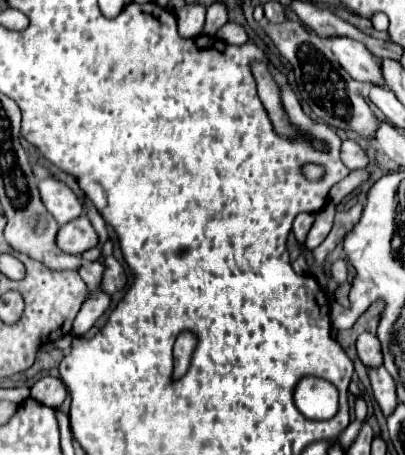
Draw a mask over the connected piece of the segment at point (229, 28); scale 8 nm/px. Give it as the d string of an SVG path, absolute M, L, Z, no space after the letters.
M226 23L226 25L222 25L216 31L216 37L222 39L222 41L226 41L226 43L230 43L230 45L242 45L242 43L248 41L248 35L246 35L244 27L238 25L238 23Z

